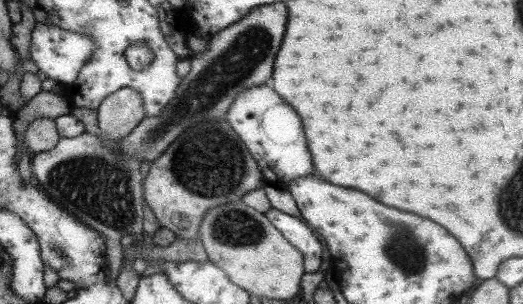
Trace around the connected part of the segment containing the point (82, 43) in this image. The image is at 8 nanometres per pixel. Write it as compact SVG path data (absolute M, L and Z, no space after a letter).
M36 22L32 28L29 55L35 71L64 85L72 85L76 82L81 68L93 58L97 50L98 44L94 44L94 40L90 40L90 36L84 32L70 32L69 29L58 28L56 24L42 22Z

